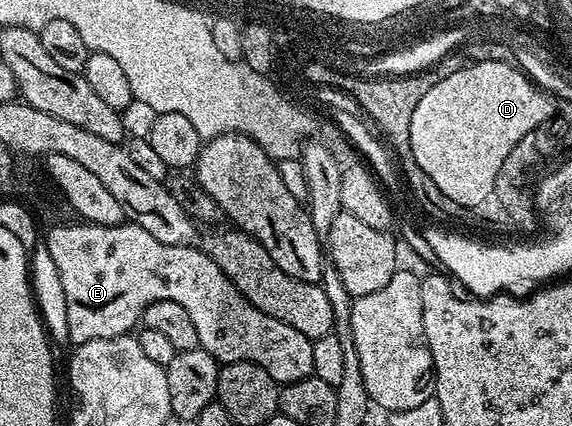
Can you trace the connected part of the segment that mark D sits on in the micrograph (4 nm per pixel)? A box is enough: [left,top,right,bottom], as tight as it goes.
[409,59,549,208]

